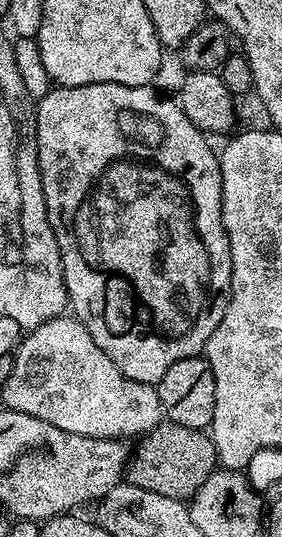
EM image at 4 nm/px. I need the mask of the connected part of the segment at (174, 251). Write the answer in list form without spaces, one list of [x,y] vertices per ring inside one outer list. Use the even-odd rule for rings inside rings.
[[[93,83],[92,85],[80,85],[79,87],[54,85],[51,86],[49,93],[43,99],[37,100],[34,120],[36,121],[36,137],[38,138],[40,181],[44,189],[48,221],[52,225],[52,233],[56,233],[56,245],[60,249],[60,261],[62,262],[69,310],[72,312],[73,318],[84,324],[88,329],[88,333],[92,333],[92,341],[96,341],[96,345],[100,345],[102,352],[113,361],[116,369],[120,369],[120,373],[124,373],[124,377],[128,377],[131,381],[157,385],[164,377],[164,373],[168,373],[168,369],[172,369],[172,365],[176,365],[176,361],[193,359],[205,352],[207,341],[212,337],[212,333],[216,333],[216,325],[220,325],[220,317],[224,317],[224,309],[228,309],[230,286],[232,285],[232,253],[230,252],[228,233],[224,229],[224,221],[222,220],[222,174],[218,164],[218,155],[216,151],[210,148],[209,141],[211,142],[211,140],[195,123],[188,121],[188,117],[182,112],[182,108],[178,106],[177,102],[173,98],[163,97],[153,86],[129,87],[119,83]]]

